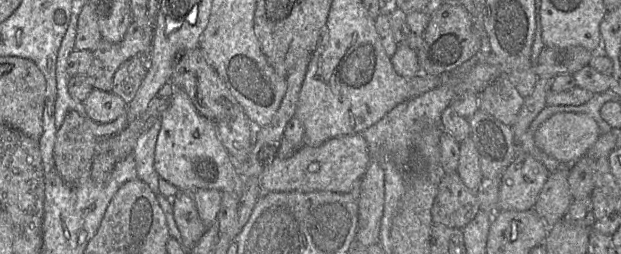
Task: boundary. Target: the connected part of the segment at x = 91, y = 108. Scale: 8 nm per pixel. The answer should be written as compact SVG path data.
M93 89L83 102L87 115L94 122L107 124L126 112L127 104L112 92Z

